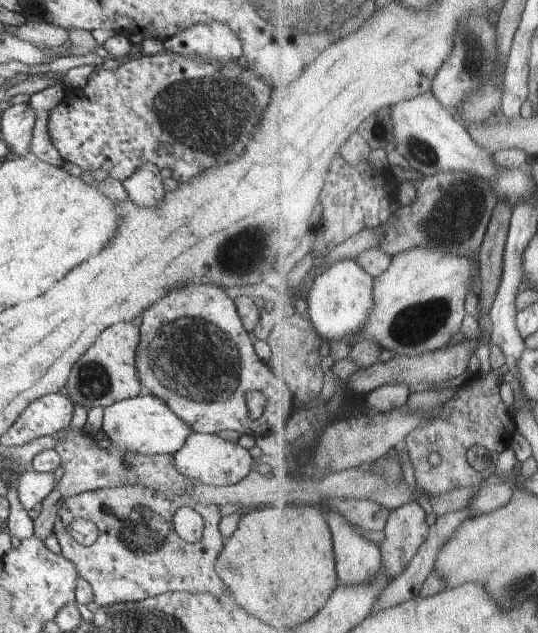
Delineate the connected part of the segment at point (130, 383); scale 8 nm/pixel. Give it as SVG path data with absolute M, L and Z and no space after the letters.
M131 322L113 324L101 333L97 341L89 347L85 355L73 365L69 381L65 383L67 397L84 408L105 409L112 403L138 396L141 391L140 379L135 367L137 346L140 342L140 327Z

